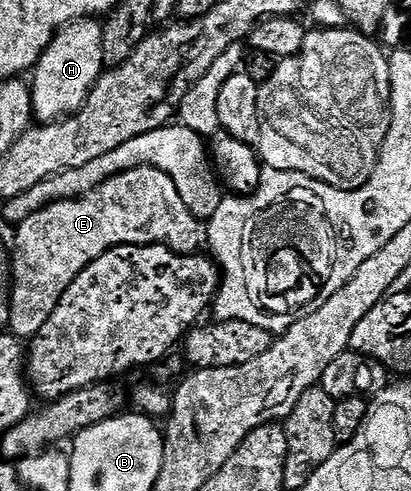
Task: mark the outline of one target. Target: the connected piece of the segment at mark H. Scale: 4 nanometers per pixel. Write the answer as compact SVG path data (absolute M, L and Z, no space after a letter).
M96 18L75 20L61 28L50 46L46 46L42 58L30 73L32 115L40 124L59 122L77 112L86 102L90 90L106 70L102 58L103 29L103 23Z

